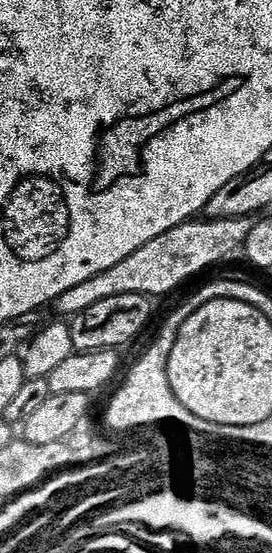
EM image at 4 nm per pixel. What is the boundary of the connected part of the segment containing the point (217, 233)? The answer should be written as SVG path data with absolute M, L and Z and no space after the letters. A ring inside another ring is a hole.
M194 217L188 223L181 223L175 229L167 229L167 233L159 233L155 241L147 241L143 249L135 249L131 257L123 257L119 265L111 265L103 273L95 277L87 277L75 289L67 289L55 301L58 316L74 317L91 305L104 301L109 297L118 297L123 294L141 294L146 297L152 295L169 295L176 287L184 285L188 279L204 273L208 267L224 261L228 255L242 250L247 241L247 233L251 233L254 220L247 219L207 219Z

